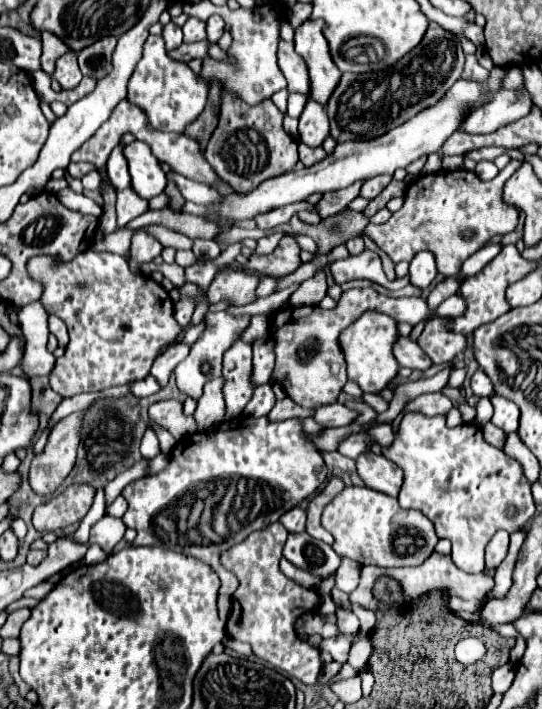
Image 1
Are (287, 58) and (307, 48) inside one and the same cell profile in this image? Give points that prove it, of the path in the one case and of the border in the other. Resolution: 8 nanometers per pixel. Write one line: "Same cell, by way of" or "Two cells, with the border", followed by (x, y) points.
Two cells, with the border (293, 42), (295, 44), (295, 51), (306, 61), (306, 64), (308, 65), (309, 81), (311, 86), (311, 92), (309, 97)

